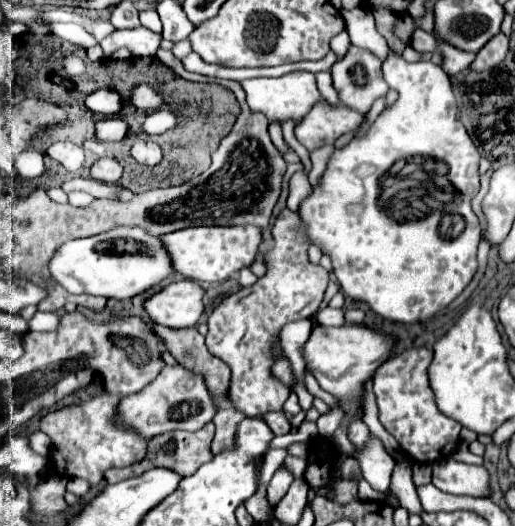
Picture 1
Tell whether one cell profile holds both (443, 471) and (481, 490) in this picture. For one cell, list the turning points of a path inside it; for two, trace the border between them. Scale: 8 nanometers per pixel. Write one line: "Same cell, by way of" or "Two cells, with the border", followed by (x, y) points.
Same cell, by way of (460, 471)

